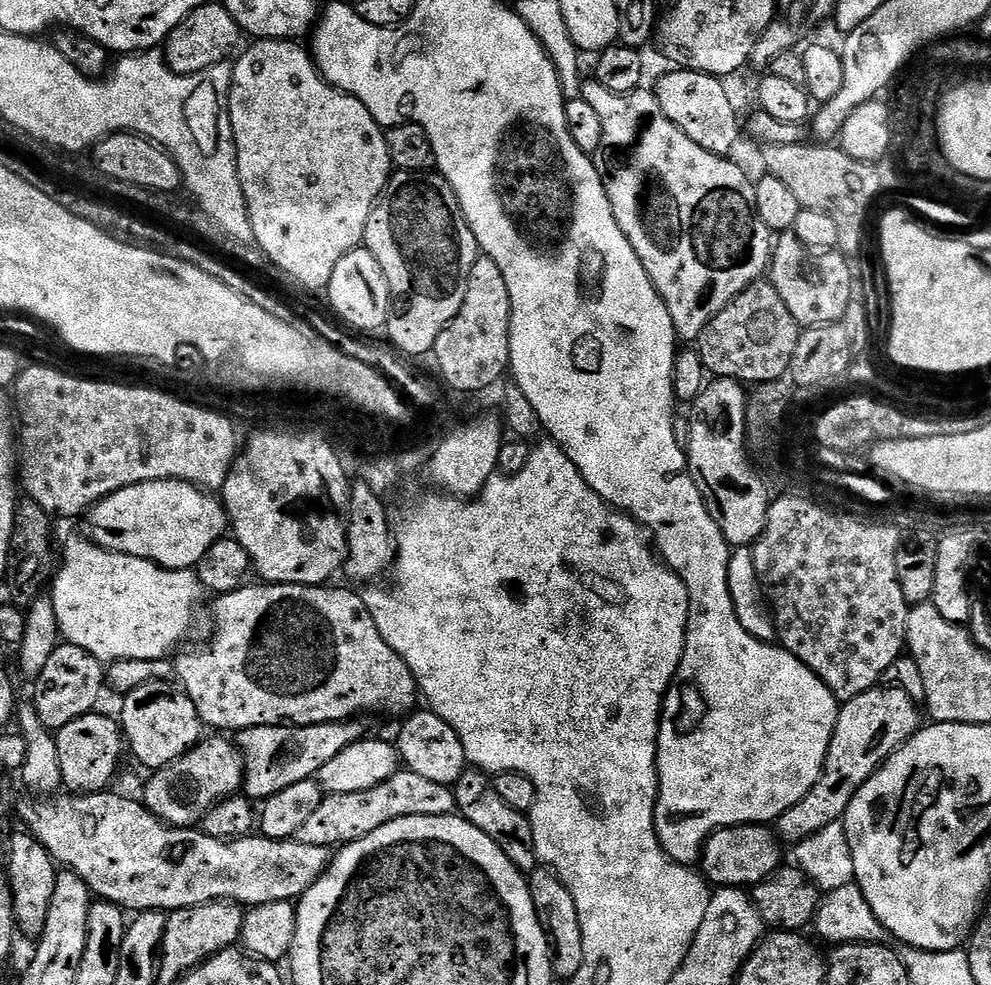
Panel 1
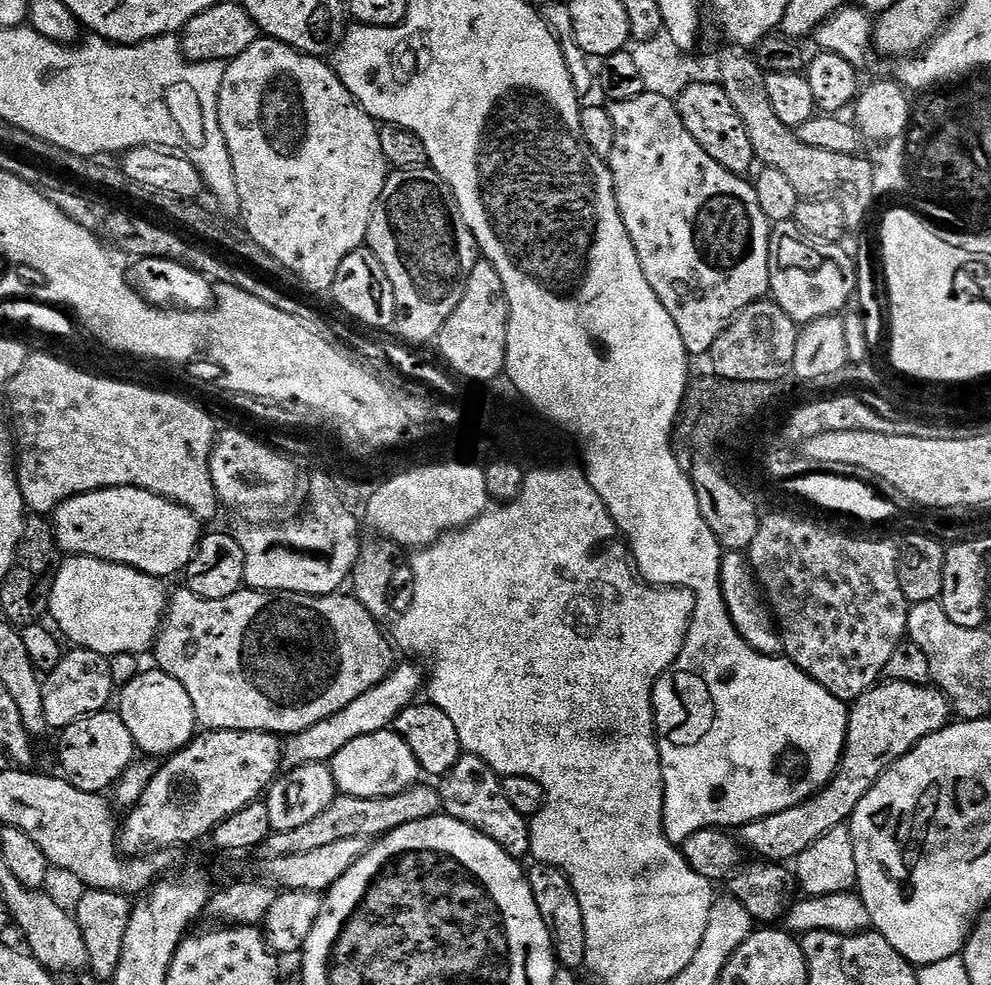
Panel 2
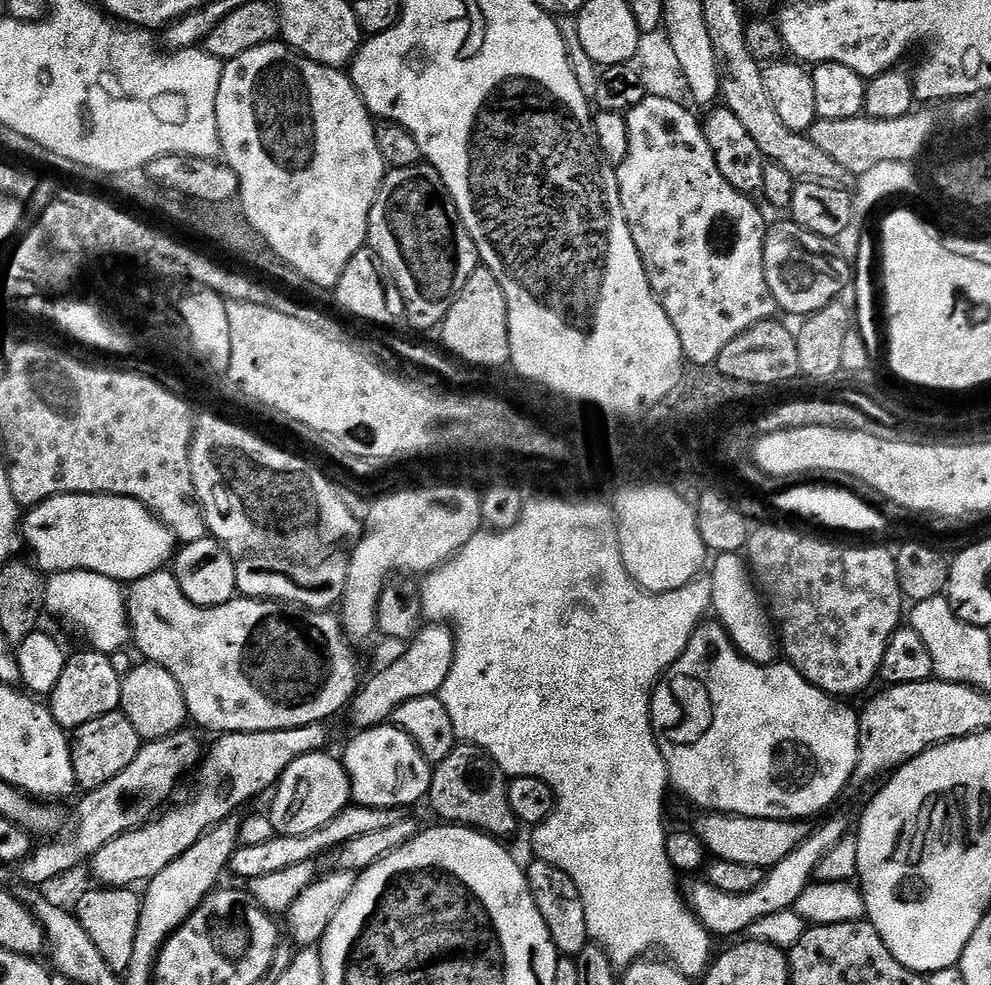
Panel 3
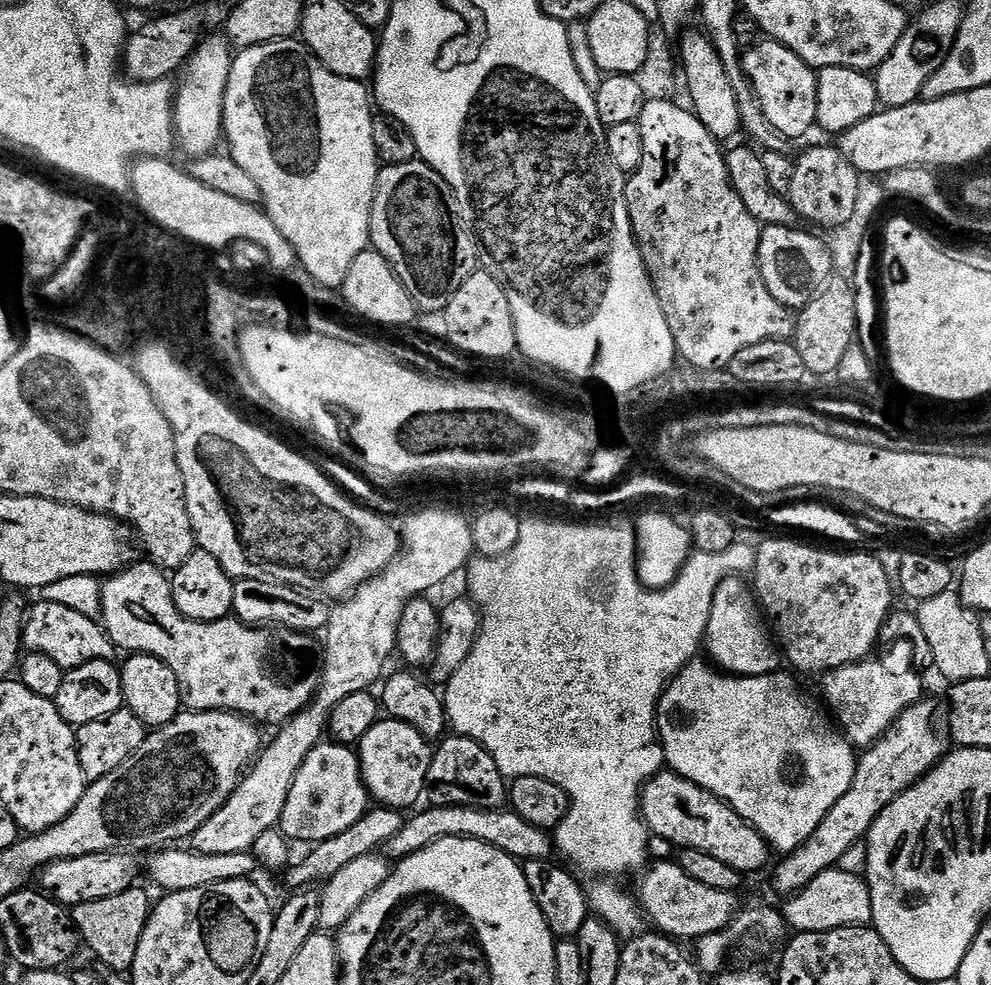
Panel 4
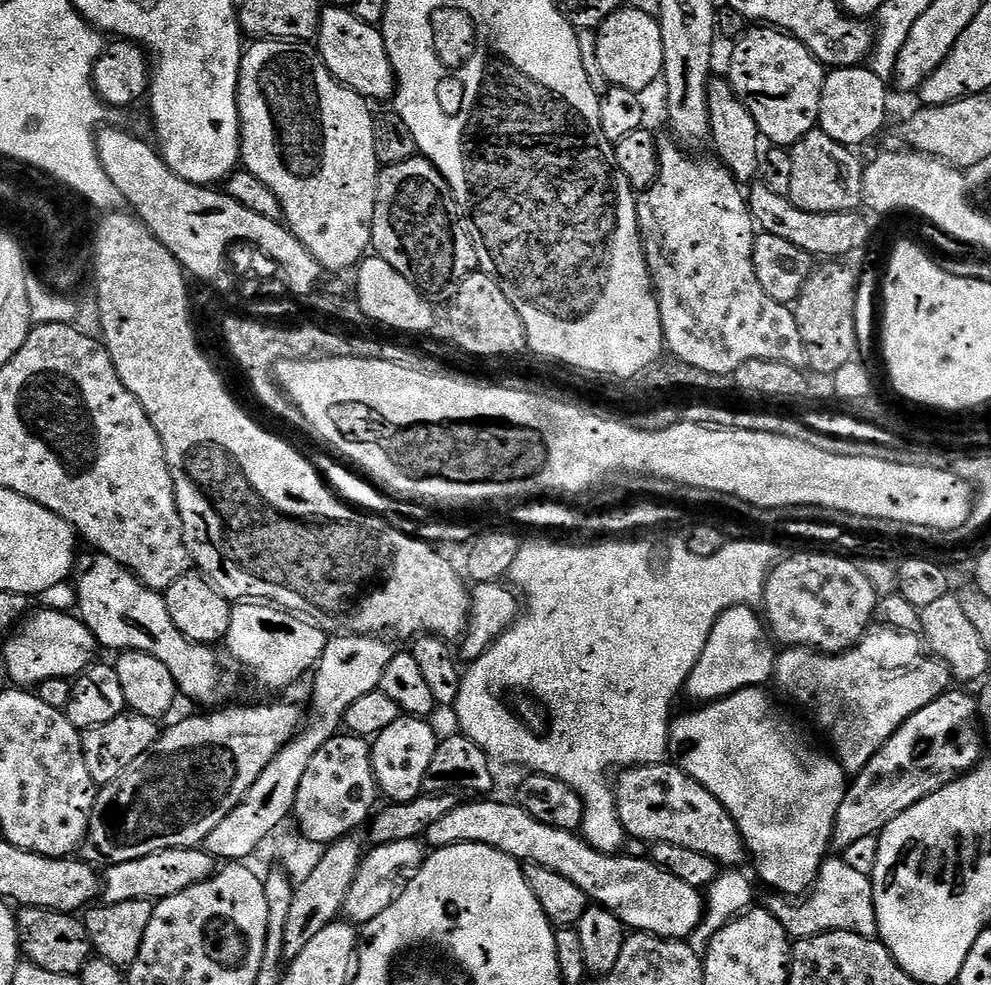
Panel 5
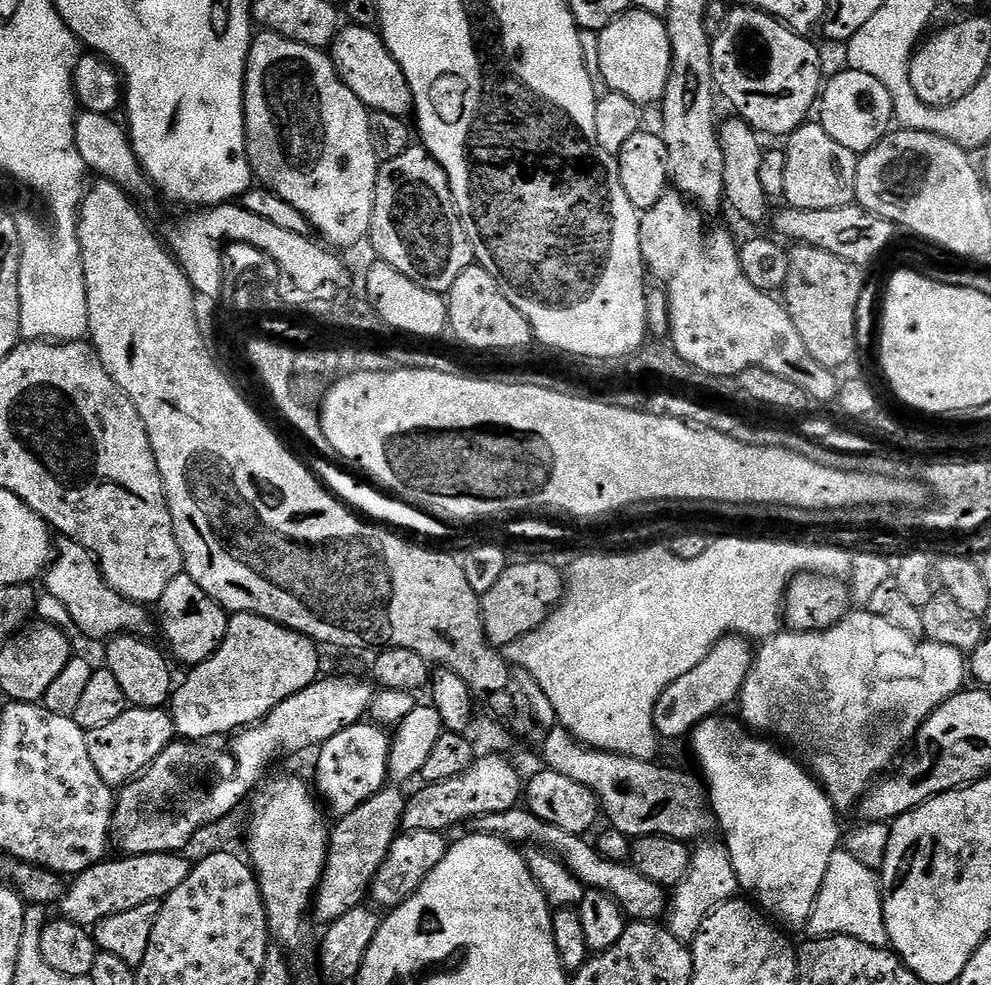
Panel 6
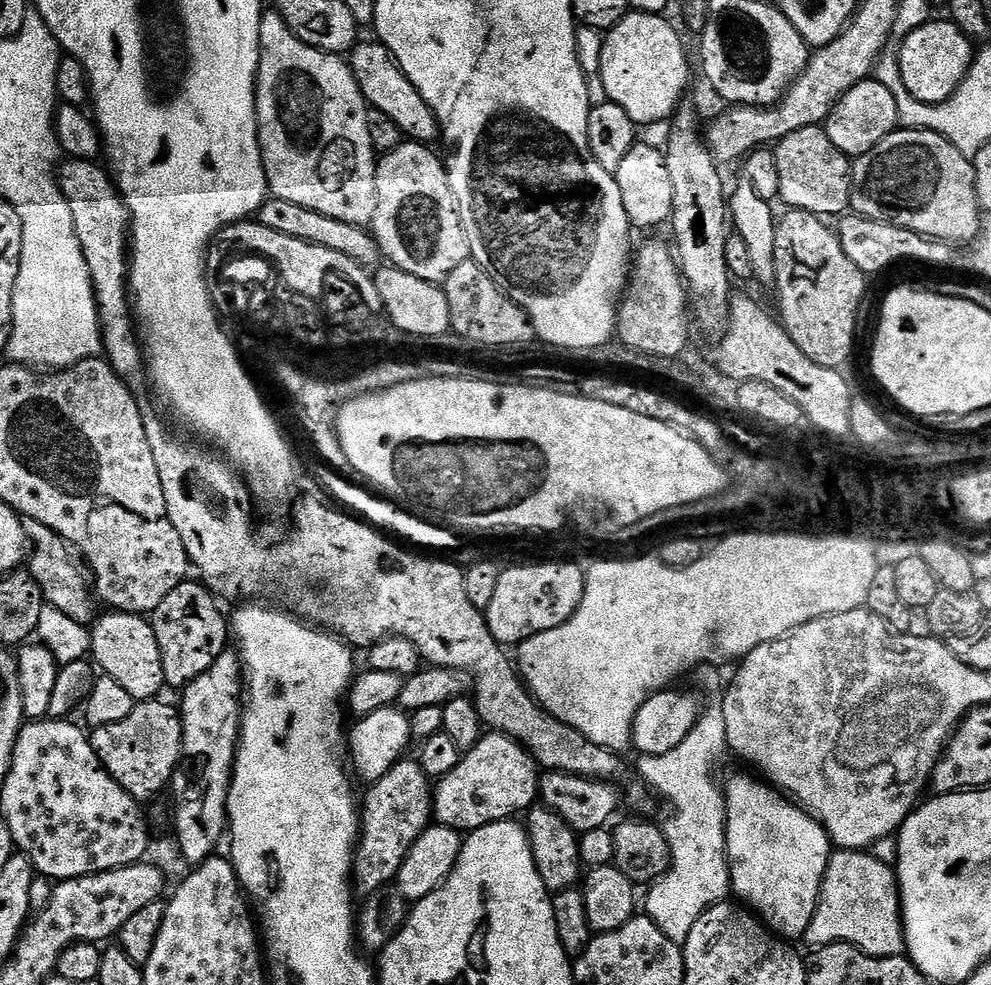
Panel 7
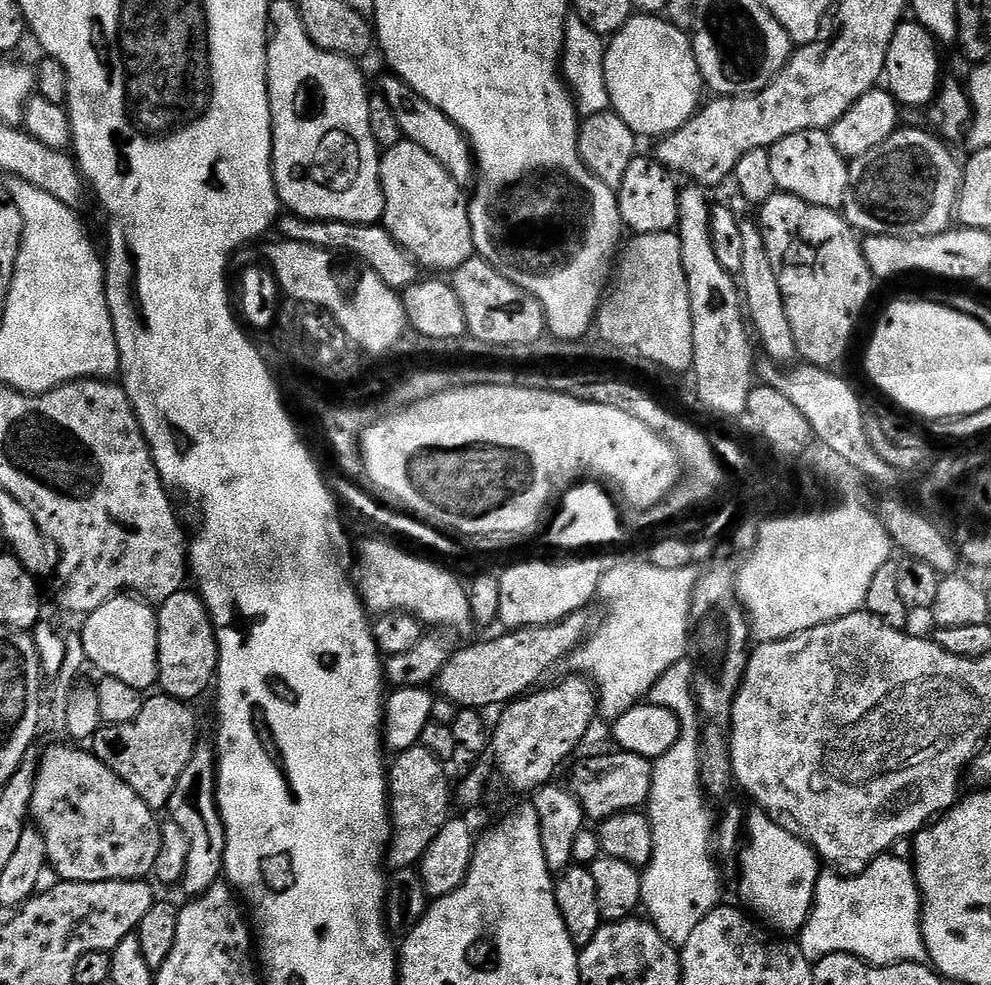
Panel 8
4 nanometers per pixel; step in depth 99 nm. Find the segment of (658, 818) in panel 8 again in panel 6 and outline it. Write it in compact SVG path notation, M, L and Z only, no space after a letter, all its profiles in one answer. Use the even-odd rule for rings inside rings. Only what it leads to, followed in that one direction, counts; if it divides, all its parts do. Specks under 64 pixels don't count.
M703 841L696 846L697 849L695 847L688 873L673 889L669 901L669 912L666 918L668 929L680 941L687 944L695 939L700 932L701 922L707 918L713 908L733 899L740 888L727 848L723 843L710 841Z

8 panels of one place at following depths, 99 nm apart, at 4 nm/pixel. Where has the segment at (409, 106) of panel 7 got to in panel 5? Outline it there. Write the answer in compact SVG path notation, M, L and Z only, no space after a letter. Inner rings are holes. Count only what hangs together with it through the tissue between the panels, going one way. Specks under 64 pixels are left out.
M325 7L320 13L320 32L314 44L320 47L318 55L338 83L352 88L369 102L393 99L396 77L392 75L390 54L386 54L384 33L377 25L362 22L347 7Z

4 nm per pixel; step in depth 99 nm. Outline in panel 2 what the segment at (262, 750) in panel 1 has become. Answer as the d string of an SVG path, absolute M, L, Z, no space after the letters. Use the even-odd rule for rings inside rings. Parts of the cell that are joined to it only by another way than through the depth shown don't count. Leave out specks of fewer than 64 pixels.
M397 663L385 680L366 690L366 694L354 698L346 710L338 710L338 714L330 714L330 718L287 737L282 744L283 767L289 769L307 764L328 764L334 754L338 754L338 750L344 749L348 743L354 742L354 738L366 738L366 734L389 731L395 725L398 714L417 703L419 696L416 695L419 692L421 695L426 684L425 669L419 663L408 663L412 664Z

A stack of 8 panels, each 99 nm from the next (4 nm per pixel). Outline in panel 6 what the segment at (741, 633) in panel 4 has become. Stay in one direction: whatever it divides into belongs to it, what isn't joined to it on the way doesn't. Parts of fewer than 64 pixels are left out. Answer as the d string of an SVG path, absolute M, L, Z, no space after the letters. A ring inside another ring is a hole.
M729 634L719 640L708 651L708 656L690 670L690 674L682 674L682 678L671 684L662 698L658 698L658 706L654 710L656 735L665 741L680 740L683 736L685 739L702 721L723 713L727 704L735 705L752 669L753 659L753 645L745 637Z

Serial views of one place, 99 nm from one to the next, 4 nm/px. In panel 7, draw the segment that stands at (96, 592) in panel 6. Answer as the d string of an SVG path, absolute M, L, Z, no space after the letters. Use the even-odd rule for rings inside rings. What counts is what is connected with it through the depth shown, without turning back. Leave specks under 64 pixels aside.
M25 519L24 533L30 545L26 568L31 572L34 582L38 582L45 605L56 607L74 622L87 625L93 619L94 588L90 583L90 569L84 557L54 530L50 530L50 526L42 526L42 522Z

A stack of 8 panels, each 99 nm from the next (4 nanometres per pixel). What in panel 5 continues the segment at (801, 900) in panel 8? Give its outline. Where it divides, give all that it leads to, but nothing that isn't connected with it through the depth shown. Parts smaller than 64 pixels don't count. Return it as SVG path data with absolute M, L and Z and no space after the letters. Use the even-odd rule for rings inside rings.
M763 687L743 688L740 692L730 694L721 700L713 700L705 703L703 706L696 706L693 712L688 712L685 716L677 715L671 721L668 730L668 746L671 755L673 757L676 755L674 760L680 769L687 776L694 777L703 788L710 790L710 794L714 794L714 798L718 798L718 802L722 802L722 806L726 806L726 810L735 818L736 825L739 826L740 833L744 839L747 855L750 857L750 860L756 863L756 872L760 875L761 882L769 884L772 887L771 891L773 893L785 894L790 898L800 898L816 883L816 875L820 872L820 867L822 867L826 857L829 855L832 833L836 830L838 806L842 806L842 798L844 793L848 791L850 780L845 773L844 767L840 765L839 760L833 758L827 751L825 751L826 753L815 752L796 733L795 726L776 709L775 702L764 691Z

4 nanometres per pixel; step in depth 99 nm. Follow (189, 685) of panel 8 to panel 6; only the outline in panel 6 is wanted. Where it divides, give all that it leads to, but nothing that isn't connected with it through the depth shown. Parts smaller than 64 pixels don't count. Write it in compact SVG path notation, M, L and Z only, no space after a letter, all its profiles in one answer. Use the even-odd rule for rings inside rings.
M186 574L174 578L174 582L166 586L158 611L158 628L159 631L160 628L164 631L164 640L169 648L167 651L173 661L181 660L182 663L188 664L187 666L206 662L206 658L210 658L218 650L222 638L226 638L229 613L225 612L218 602L214 602L214 598L210 598L210 594L202 590L202 586L198 586L194 578Z

